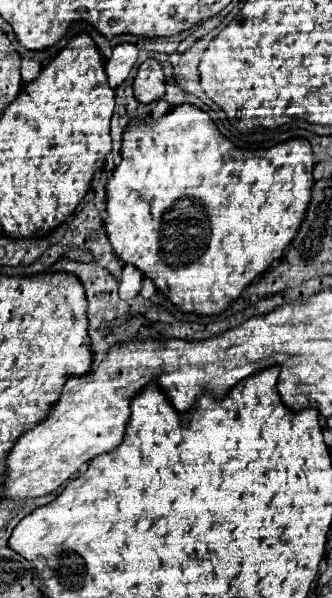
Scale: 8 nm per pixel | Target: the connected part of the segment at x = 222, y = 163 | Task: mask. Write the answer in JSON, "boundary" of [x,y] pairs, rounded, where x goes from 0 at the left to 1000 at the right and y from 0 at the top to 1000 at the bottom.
{"boundary":[[[569,174],[521,181],[497,194],[485,194],[479,201],[461,201],[455,207],[431,207],[431,201],[413,201],[395,211],[383,211],[383,217],[370,224],[364,261],[370,261],[370,271],[340,284],[340,294],[316,311],[322,314],[316,388],[322,388],[322,398],[334,405],[334,415],[364,438],[407,445],[443,465],[455,465],[461,475],[521,505],[521,512],[533,512],[557,525],[648,528],[648,525],[666,525],[672,518],[684,518],[690,508],[726,495],[738,478],[750,478],[774,462],[786,462],[816,445],[822,435],[846,431],[852,418],[870,411],[870,405],[895,391],[901,375],[919,361],[931,331],[937,331],[943,254],[937,254],[937,241],[925,234],[889,231],[889,234],[852,237],[816,251],[768,251],[768,254],[762,251],[720,251],[648,214],[648,207],[623,194],[623,187],[605,187],[599,181],[569,177]]]}

